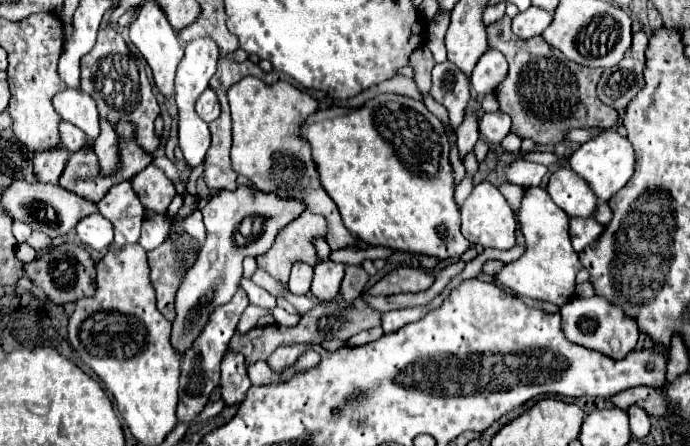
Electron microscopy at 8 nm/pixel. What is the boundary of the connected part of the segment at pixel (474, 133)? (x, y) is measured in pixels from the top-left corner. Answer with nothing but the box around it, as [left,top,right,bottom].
[456,114,478,160]

